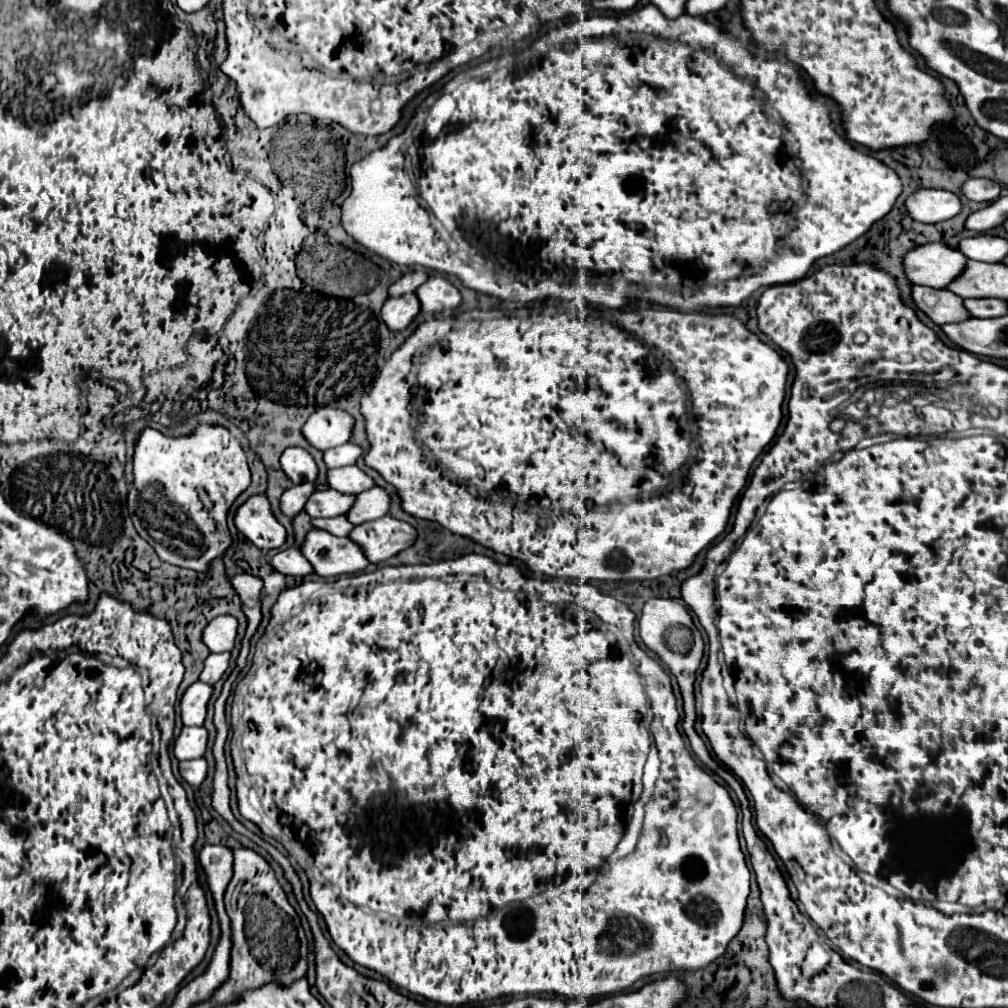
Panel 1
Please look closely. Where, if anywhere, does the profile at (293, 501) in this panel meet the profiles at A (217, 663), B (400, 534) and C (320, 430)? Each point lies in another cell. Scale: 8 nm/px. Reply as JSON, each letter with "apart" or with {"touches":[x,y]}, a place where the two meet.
{"A":"apart","B":"apart","C":"apart"}

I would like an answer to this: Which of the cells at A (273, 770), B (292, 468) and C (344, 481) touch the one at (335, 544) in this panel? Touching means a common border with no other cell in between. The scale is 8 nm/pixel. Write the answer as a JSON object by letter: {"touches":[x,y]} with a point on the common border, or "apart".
{"A":{"touches":[350,574]},"B":"apart","C":"apart"}

